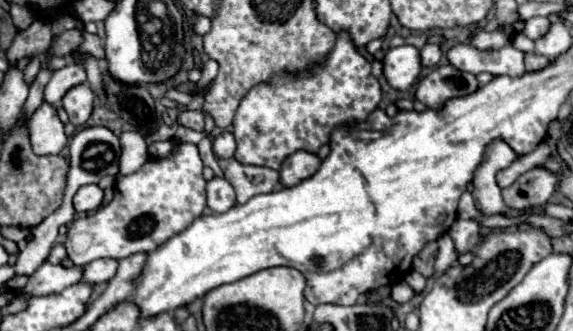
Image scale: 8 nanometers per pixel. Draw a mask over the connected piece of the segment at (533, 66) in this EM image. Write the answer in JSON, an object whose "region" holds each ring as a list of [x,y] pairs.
{"region":[[[526,54],[526,70],[528,70],[528,72],[538,72],[538,70],[544,70],[548,64],[550,64],[550,60],[548,60],[548,58],[544,58],[544,56]]]}

